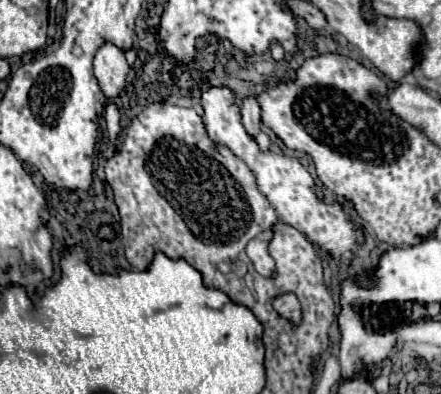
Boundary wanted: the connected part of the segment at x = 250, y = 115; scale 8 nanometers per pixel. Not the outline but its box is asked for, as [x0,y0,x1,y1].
[241,97,261,135]

